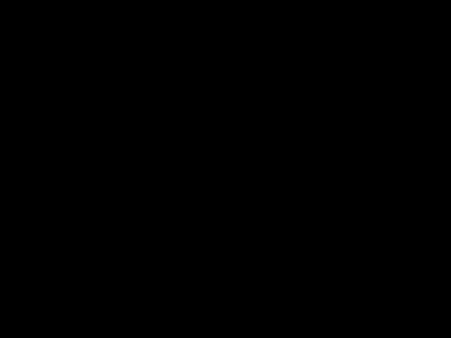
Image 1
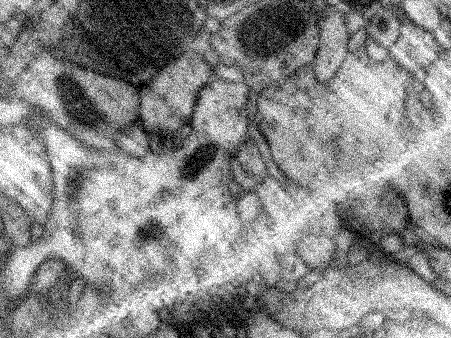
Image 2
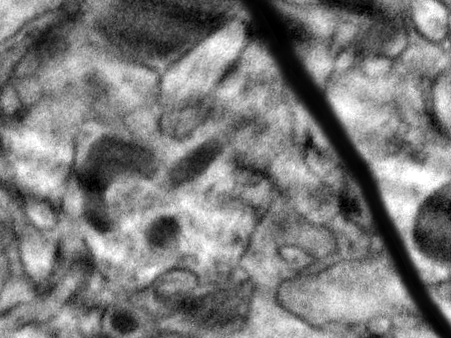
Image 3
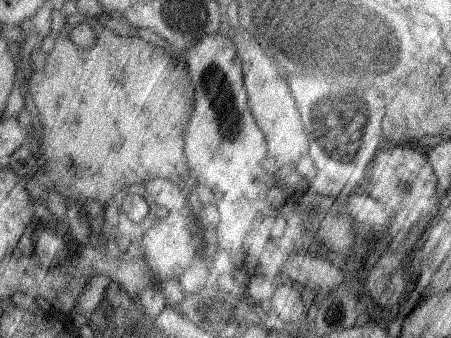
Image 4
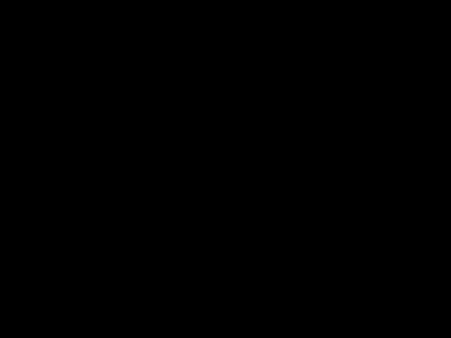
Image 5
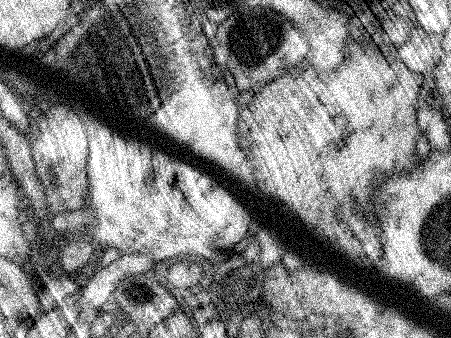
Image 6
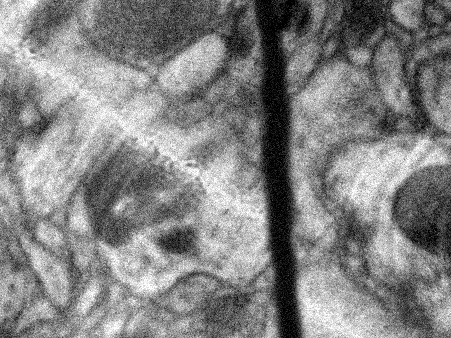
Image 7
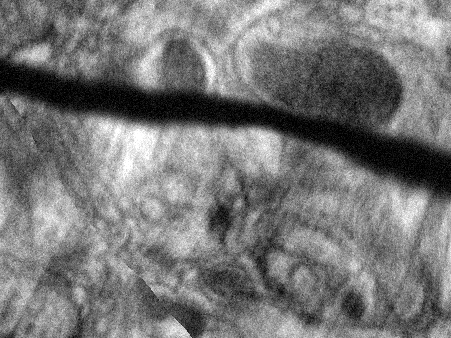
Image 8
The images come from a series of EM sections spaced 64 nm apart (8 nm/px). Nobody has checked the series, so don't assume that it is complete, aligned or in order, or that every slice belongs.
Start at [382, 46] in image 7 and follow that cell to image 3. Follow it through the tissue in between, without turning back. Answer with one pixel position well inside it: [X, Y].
[415, 112]

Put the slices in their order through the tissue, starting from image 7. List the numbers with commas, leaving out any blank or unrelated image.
7, 3, 2, 6, 4, 8

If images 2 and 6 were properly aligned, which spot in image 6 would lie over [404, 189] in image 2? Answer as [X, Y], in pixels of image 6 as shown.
[375, 225]

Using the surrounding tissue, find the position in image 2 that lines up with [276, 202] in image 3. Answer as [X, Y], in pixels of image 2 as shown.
[261, 222]

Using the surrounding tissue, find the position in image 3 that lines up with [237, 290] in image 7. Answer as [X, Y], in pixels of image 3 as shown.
[216, 286]

